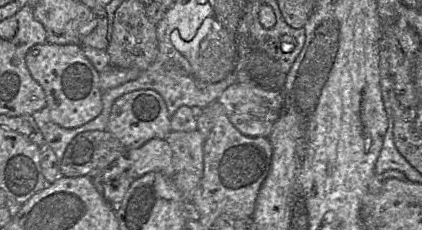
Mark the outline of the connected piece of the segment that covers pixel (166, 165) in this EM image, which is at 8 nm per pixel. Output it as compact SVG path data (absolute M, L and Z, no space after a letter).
M154 138L139 148L128 149L126 157L133 164L136 176L160 172L173 177L173 152L165 139Z

